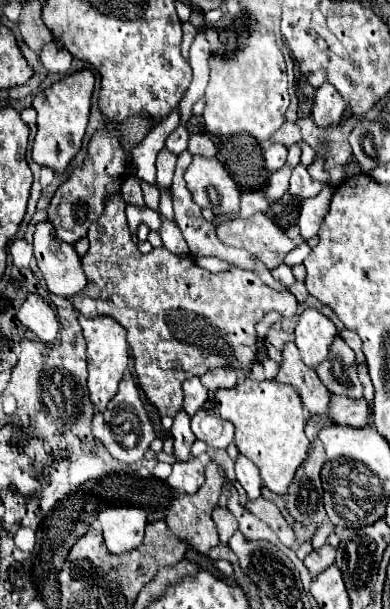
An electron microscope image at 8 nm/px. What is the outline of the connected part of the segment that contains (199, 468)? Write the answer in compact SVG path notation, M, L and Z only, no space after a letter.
M191 458L187 462L175 462L173 472L167 478L169 486L185 492L185 494L195 494L205 480L205 466L199 458Z

